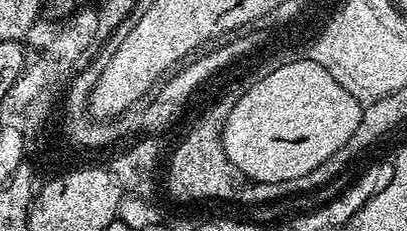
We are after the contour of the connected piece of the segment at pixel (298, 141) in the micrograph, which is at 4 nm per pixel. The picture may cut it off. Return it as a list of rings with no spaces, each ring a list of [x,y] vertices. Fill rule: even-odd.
[[[310,59],[290,62],[260,78],[235,102],[222,131],[222,148],[233,165],[249,179],[259,183],[287,182],[309,174],[315,166],[327,162],[335,150],[343,147],[347,138],[355,134],[362,111],[362,101],[347,94],[347,90],[343,90],[323,66]]]

